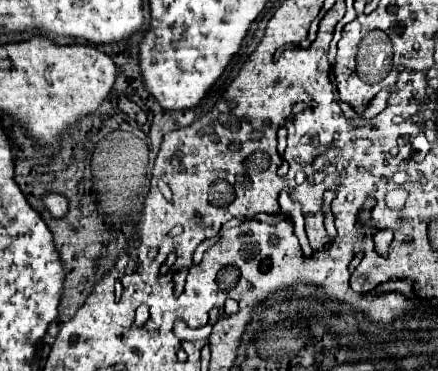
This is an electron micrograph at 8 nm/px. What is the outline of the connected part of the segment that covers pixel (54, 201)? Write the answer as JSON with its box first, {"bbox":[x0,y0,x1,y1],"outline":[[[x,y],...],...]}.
{"bbox":[43,193,67,219],"outline":[[[49,193],[49,195],[43,197],[43,201],[45,201],[47,209],[51,211],[51,215],[53,215],[55,219],[65,217],[65,213],[67,213],[67,199],[65,199],[63,195],[59,195],[59,193]]]}

